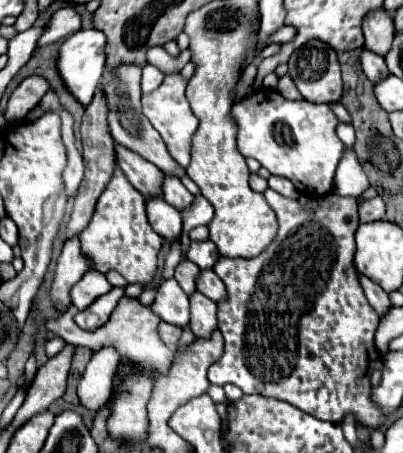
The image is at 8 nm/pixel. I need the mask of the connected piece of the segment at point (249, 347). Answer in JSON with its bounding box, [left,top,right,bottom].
[209,188,387,430]

